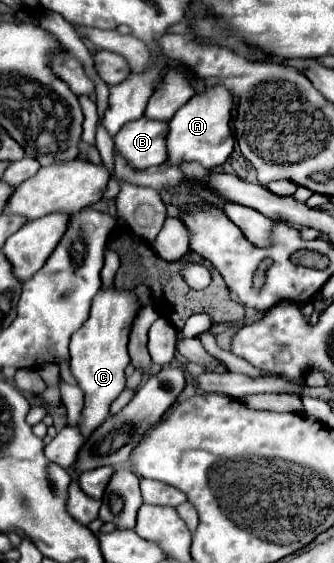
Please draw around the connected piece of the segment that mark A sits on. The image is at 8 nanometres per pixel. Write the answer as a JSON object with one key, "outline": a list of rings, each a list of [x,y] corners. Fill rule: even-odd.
{"outline":[[[211,86],[205,92],[195,94],[187,104],[183,104],[177,114],[169,122],[167,148],[169,148],[169,164],[181,162],[199,162],[205,168],[215,168],[223,164],[233,152],[235,138],[229,128],[231,120],[233,94],[225,86]]]}

